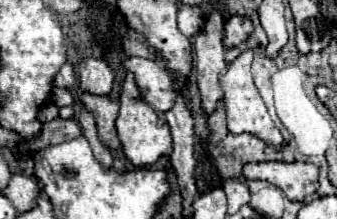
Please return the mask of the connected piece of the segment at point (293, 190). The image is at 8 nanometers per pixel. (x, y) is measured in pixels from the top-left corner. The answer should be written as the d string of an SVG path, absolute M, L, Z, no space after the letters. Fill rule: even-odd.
M247 163L243 175L245 179L261 179L277 185L291 201L303 201L319 187L319 169L313 163Z

